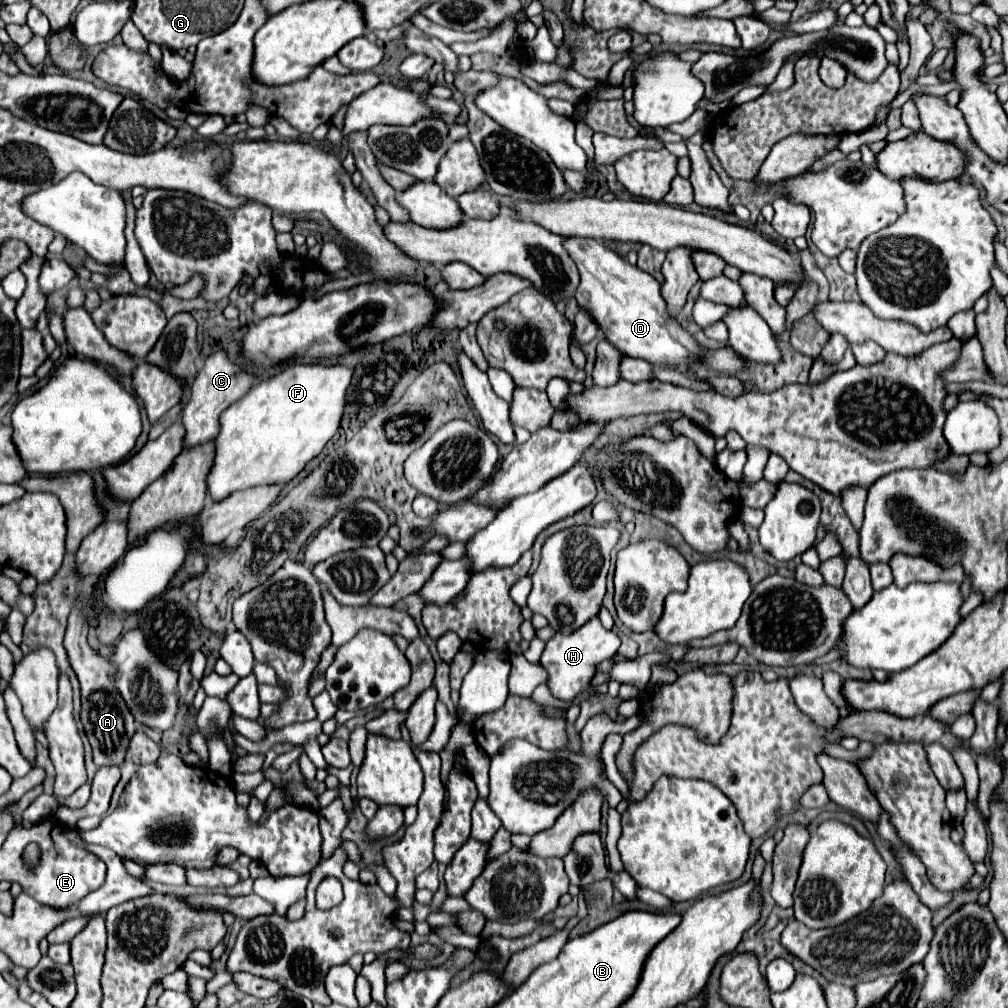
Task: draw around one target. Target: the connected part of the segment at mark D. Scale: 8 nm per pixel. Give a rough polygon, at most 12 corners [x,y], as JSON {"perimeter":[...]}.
{"perimeter":[[568,238],[574,296],[616,350],[670,368],[704,352],[654,276]]}

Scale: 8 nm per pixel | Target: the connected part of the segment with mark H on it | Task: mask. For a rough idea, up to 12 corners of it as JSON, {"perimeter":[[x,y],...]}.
{"perimeter":[[598,616],[546,644],[552,696],[574,700],[620,648]]}

